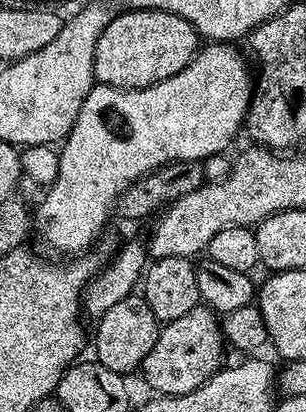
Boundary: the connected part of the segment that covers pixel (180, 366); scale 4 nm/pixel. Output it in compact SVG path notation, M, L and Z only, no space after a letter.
M200 304L192 308L192 312L180 316L180 320L167 322L159 329L156 344L152 344L152 352L144 356L140 374L146 377L155 395L187 394L200 388L200 384L222 369L222 350L224 339L219 315L209 306Z

